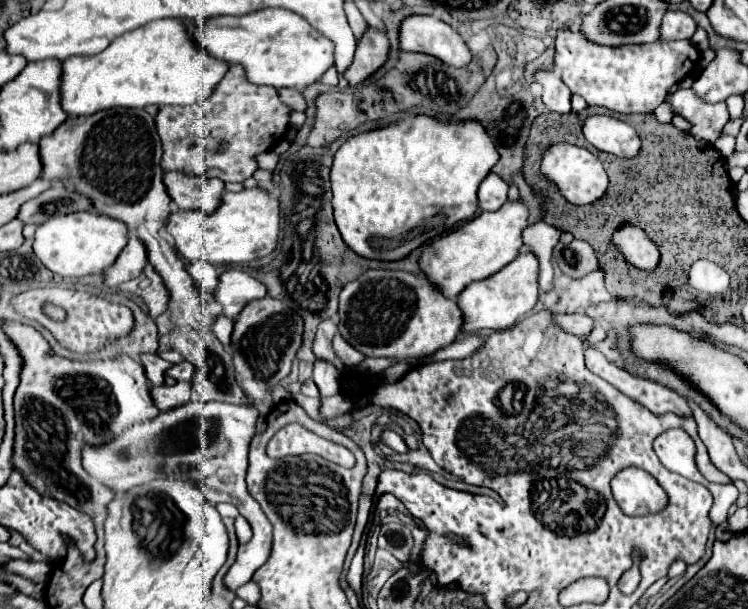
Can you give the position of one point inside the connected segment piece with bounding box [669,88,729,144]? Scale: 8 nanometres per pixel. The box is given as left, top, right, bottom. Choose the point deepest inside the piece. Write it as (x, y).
(707, 119)

